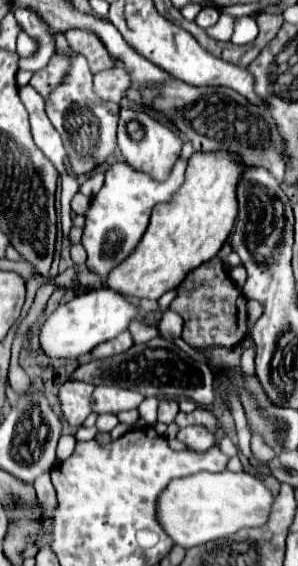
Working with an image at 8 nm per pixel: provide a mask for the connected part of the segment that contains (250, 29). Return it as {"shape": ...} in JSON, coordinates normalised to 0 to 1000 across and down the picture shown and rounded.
{"shape":[[[802,30],[789,37],[789,55],[775,65],[775,76],[789,80],[829,80],[842,72],[856,72],[862,65],[862,41],[849,30]]]}

